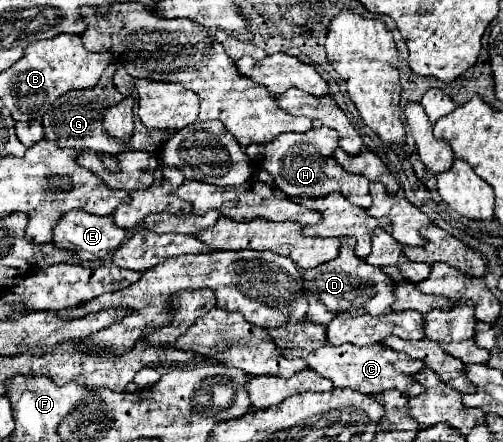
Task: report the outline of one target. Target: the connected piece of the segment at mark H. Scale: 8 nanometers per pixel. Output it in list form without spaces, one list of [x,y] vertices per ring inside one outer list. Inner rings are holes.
[[[315,126],[309,132],[287,132],[277,136],[269,144],[251,144],[247,146],[247,156],[259,164],[263,170],[267,170],[275,184],[287,194],[287,196],[327,196],[331,192],[341,192],[349,198],[351,204],[369,208],[371,206],[371,194],[369,194],[369,180],[359,174],[349,174],[343,168],[339,168],[339,162],[335,160],[333,152],[339,148],[337,132],[327,126]]]

